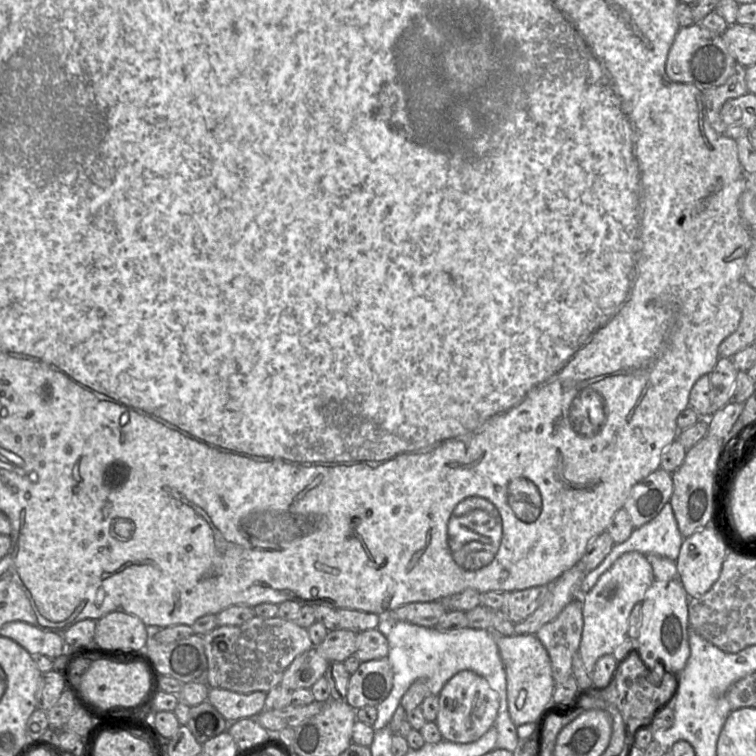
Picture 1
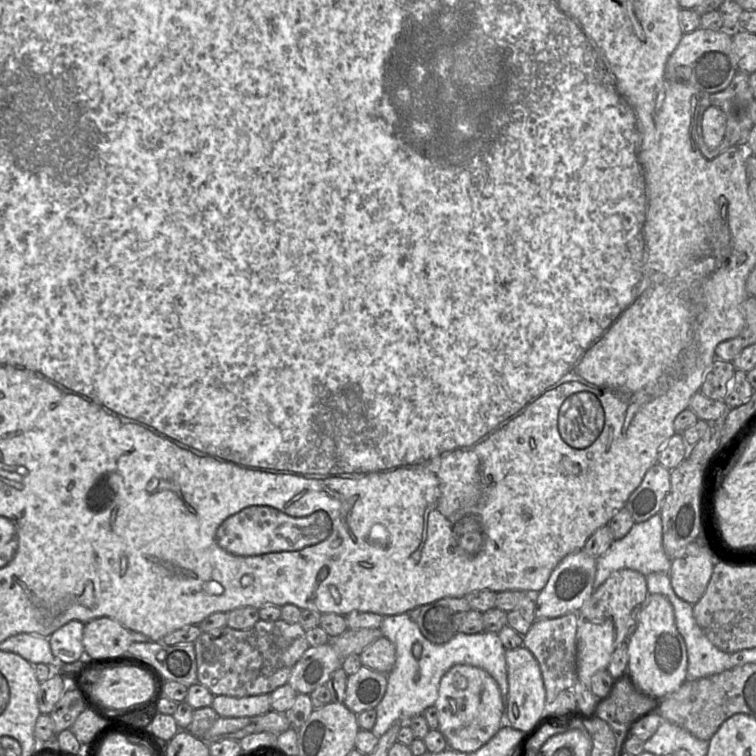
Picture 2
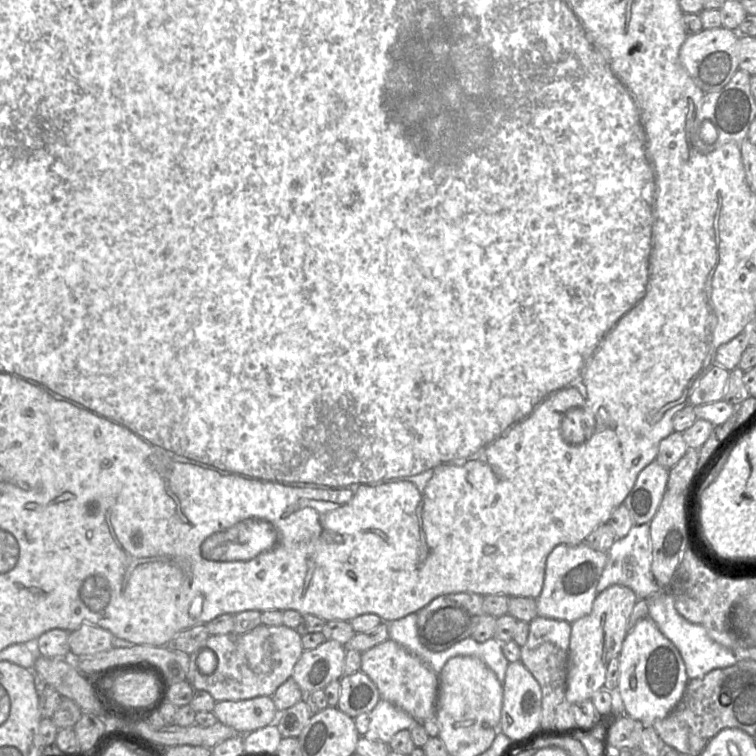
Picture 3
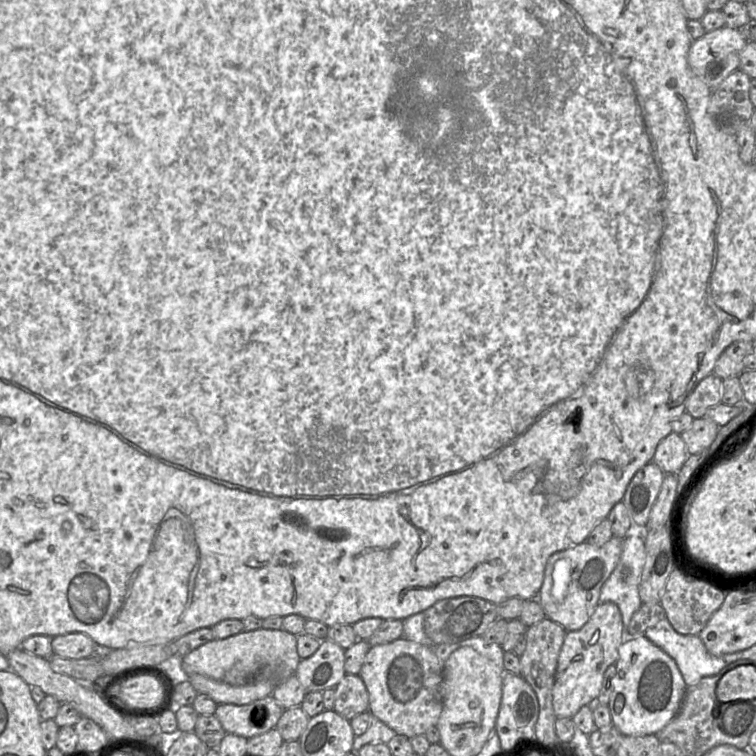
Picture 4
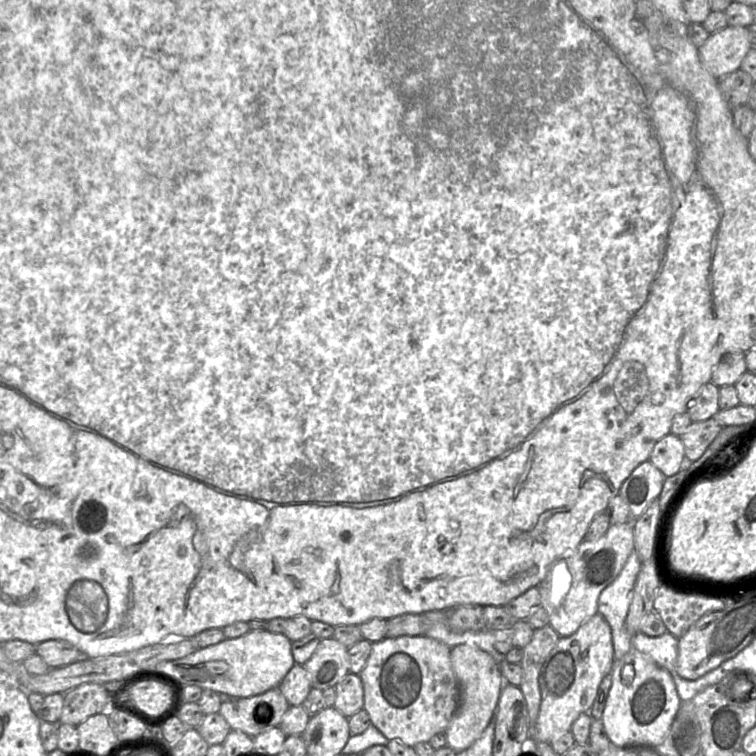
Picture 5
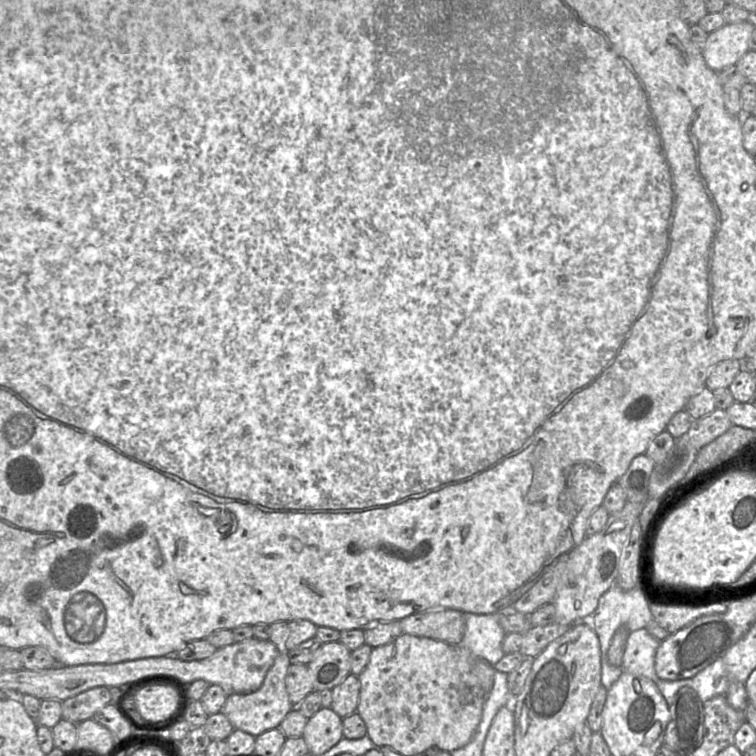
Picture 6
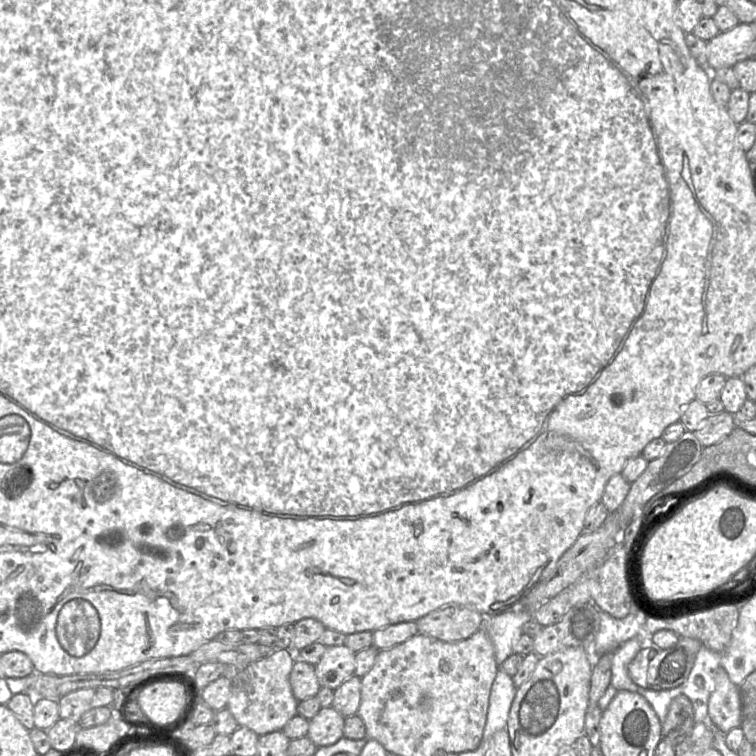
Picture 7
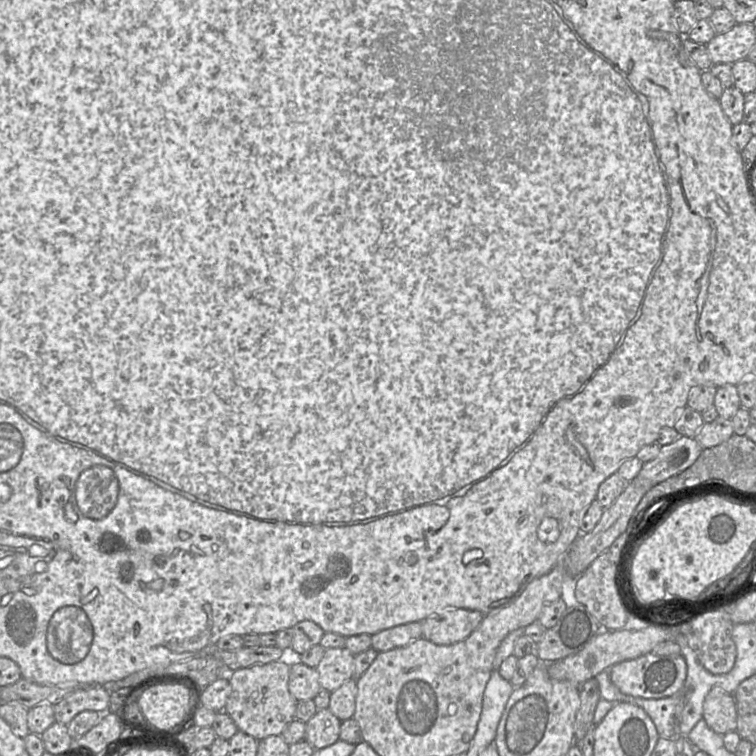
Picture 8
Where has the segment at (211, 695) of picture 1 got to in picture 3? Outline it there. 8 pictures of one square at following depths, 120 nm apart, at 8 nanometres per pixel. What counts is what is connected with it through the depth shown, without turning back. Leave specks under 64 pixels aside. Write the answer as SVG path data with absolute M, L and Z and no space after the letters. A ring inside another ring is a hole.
M269 696L239 701L216 702L213 714L218 721L246 735L275 722L278 711Z

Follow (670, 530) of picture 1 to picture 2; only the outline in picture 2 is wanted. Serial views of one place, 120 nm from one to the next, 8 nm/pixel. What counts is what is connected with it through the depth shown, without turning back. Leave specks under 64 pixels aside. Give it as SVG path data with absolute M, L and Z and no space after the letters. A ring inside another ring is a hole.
M659 513L644 522L634 523L630 531L621 539L614 539L608 550L597 559L594 590L597 589L615 571L628 568L647 576L650 573L668 573L671 560L662 544L662 522Z

